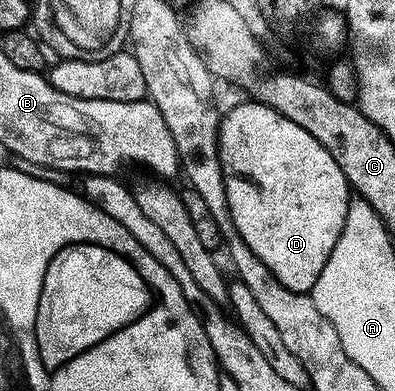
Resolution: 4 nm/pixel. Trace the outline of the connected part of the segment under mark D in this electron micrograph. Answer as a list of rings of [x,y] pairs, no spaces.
[[[245,103],[221,117],[218,131],[222,171],[234,225],[244,242],[248,242],[252,254],[256,254],[288,290],[313,293],[320,274],[324,274],[324,266],[328,266],[328,258],[332,258],[332,250],[336,250],[336,242],[342,237],[352,199],[350,183],[346,181],[344,170],[336,166],[336,158],[332,158],[308,130],[262,104]]]

